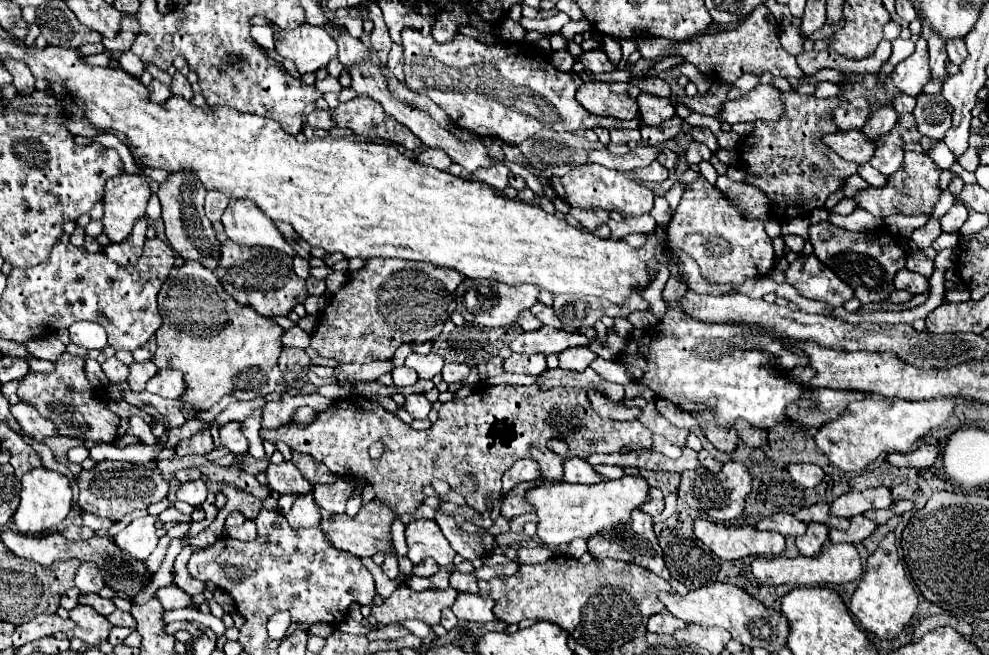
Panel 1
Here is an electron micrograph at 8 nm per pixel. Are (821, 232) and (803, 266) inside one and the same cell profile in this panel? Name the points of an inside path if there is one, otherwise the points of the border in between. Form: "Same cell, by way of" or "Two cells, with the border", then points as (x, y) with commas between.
Two cells, with the border (814, 254), (826, 267), (829, 267), (829, 270), (833, 271), (833, 274), (836, 274), (846, 285), (849, 285), (854, 290), (854, 297)

